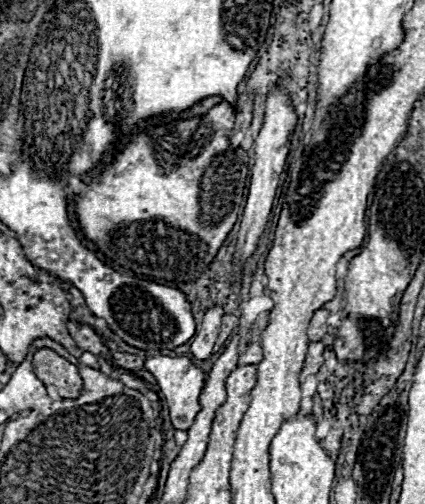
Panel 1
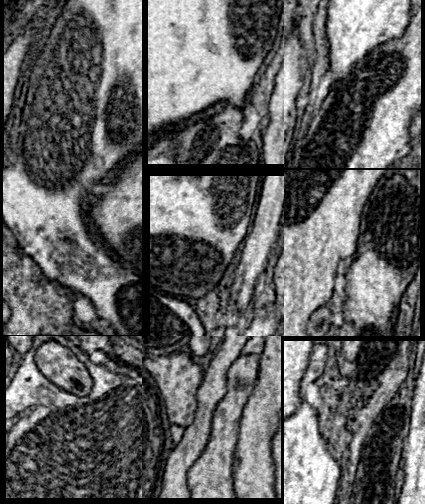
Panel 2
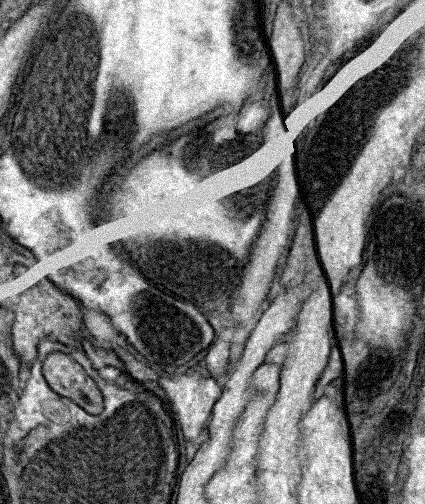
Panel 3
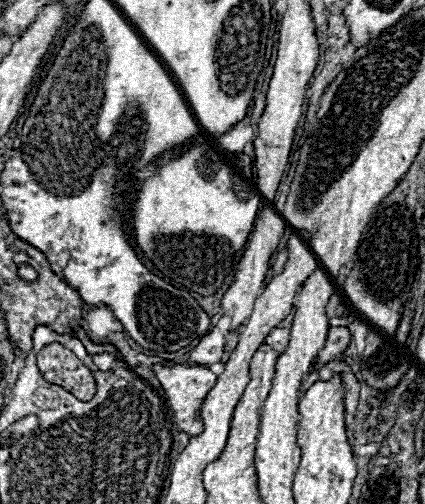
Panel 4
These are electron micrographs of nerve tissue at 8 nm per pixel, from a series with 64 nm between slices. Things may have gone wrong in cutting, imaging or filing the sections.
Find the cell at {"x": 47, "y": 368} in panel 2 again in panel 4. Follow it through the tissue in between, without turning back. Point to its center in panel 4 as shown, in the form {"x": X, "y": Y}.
{"x": 59, "y": 366}

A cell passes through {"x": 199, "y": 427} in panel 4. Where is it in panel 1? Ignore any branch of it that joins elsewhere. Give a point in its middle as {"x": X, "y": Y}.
{"x": 180, "y": 382}

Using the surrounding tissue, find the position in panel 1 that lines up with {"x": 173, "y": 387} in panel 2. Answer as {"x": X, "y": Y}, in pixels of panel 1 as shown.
{"x": 176, "y": 393}

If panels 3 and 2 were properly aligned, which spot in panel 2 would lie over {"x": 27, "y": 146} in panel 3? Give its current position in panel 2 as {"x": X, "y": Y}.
{"x": 33, "y": 157}

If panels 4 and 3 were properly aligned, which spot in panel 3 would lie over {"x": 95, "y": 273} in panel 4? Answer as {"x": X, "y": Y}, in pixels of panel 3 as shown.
{"x": 96, "y": 285}

